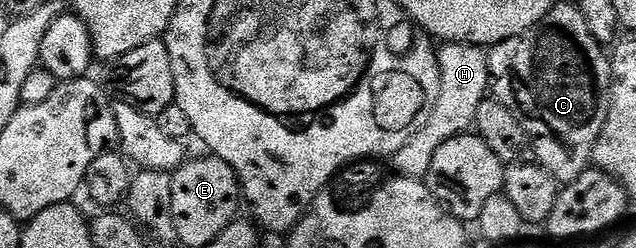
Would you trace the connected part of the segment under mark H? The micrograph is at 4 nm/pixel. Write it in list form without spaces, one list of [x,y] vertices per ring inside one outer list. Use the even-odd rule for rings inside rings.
[[[446,42],[438,50],[438,67],[441,71],[441,91],[429,122],[393,155],[398,169],[396,172],[408,178],[426,178],[437,148],[453,137],[466,134],[474,126],[477,108],[486,100],[490,90],[487,53],[480,46]]]

